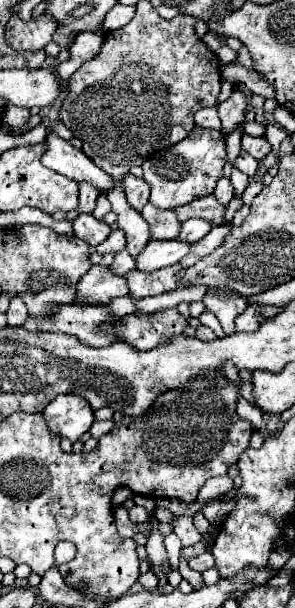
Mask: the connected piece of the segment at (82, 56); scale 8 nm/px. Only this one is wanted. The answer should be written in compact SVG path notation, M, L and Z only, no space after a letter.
M79 33L73 41L73 45L69 47L69 59L59 63L55 67L55 75L59 77L61 85L67 89L69 87L69 77L87 61L91 59L99 47L103 43L103 35L101 33Z

